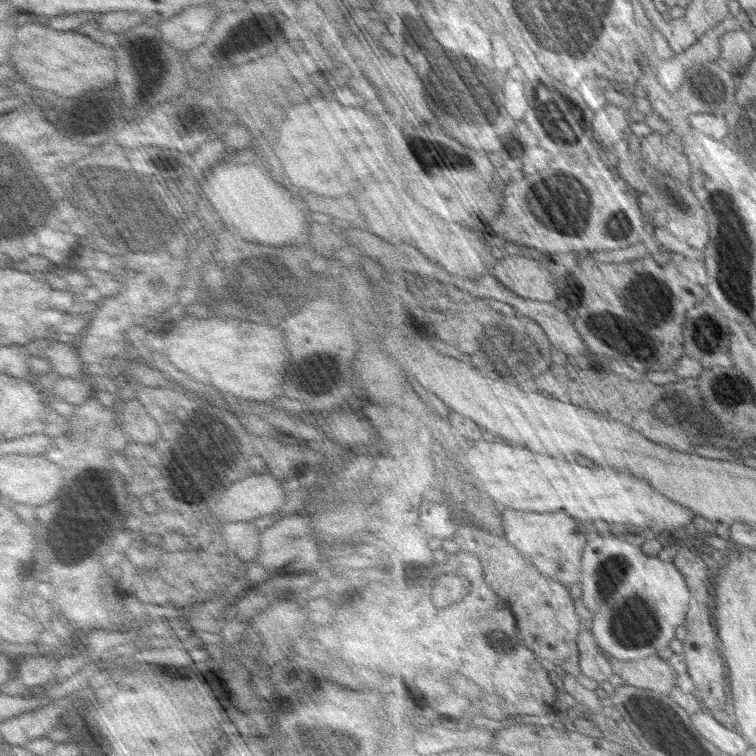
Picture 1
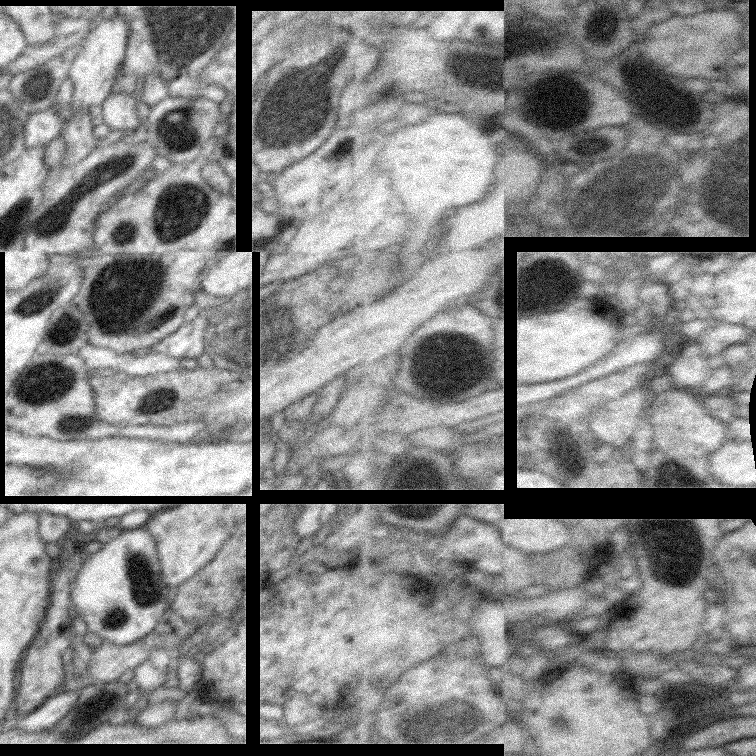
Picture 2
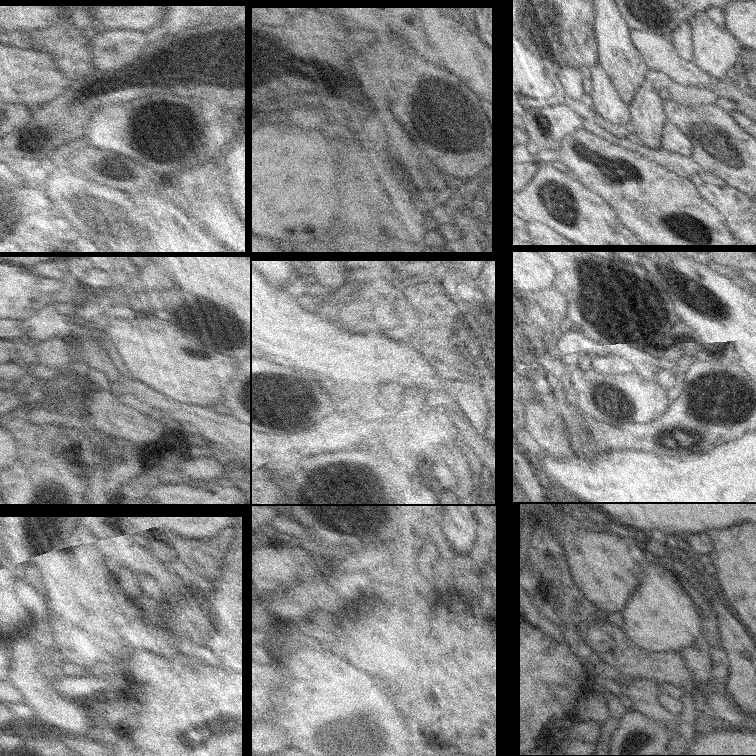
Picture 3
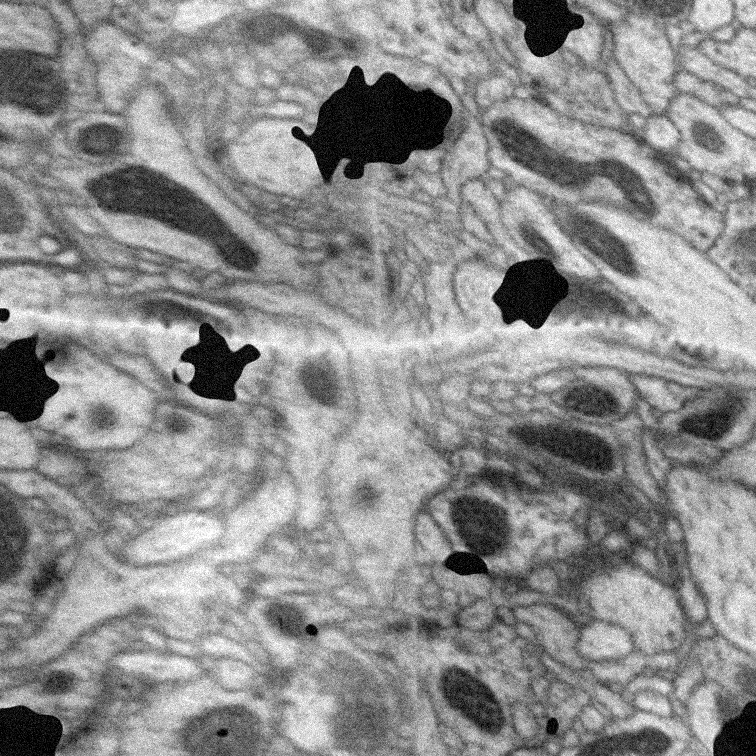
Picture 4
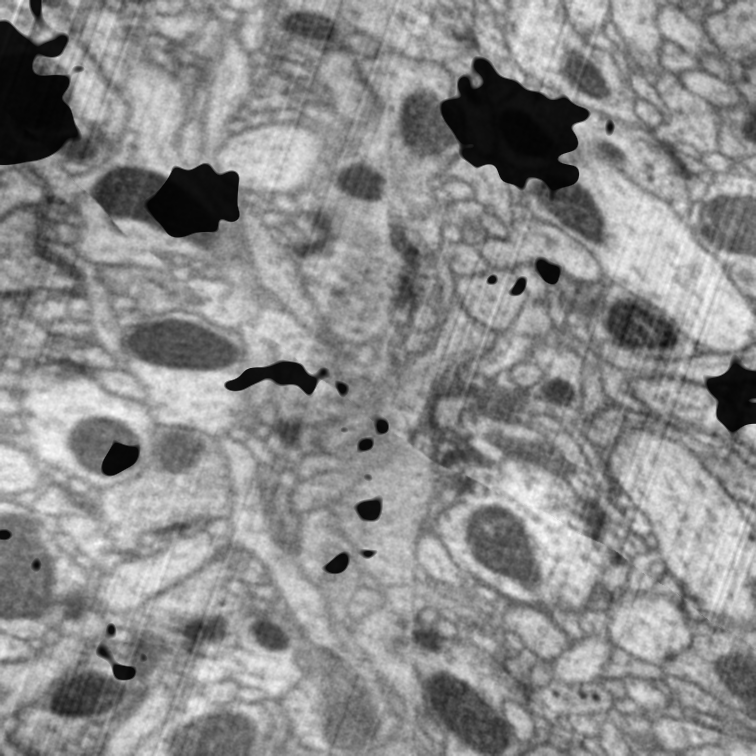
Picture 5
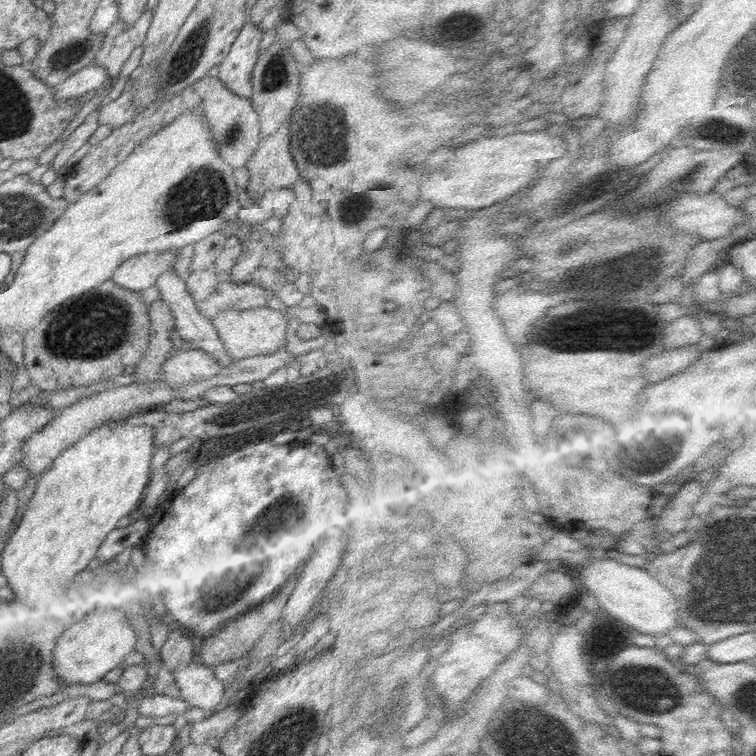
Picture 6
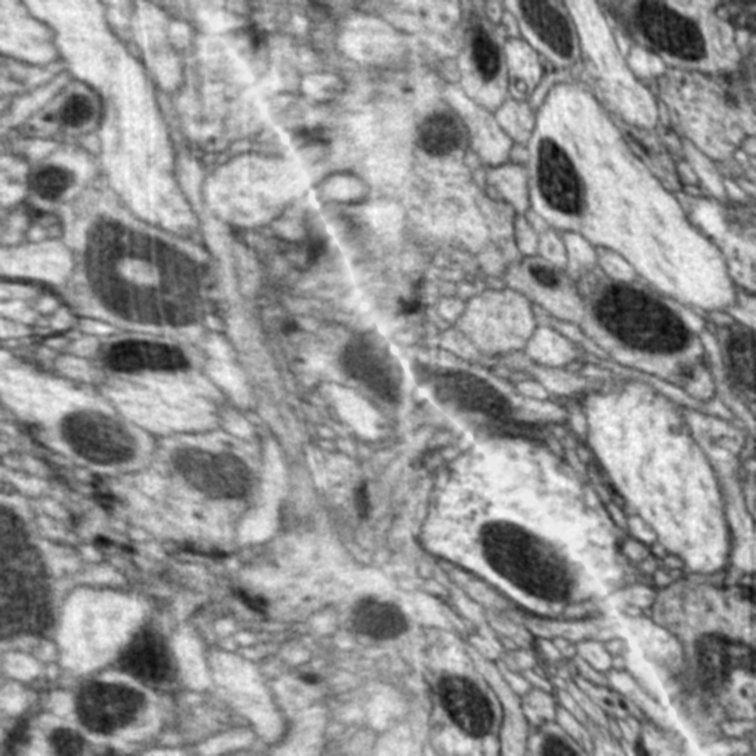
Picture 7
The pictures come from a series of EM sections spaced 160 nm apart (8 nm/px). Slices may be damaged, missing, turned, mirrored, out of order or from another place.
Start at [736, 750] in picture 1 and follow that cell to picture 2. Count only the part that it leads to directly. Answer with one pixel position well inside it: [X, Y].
[48, 712]

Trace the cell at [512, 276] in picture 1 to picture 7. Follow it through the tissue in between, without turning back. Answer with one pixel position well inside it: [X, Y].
[500, 320]

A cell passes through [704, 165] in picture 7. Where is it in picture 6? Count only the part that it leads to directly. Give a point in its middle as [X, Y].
[77, 138]

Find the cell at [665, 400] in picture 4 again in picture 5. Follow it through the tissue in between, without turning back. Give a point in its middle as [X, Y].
[700, 406]

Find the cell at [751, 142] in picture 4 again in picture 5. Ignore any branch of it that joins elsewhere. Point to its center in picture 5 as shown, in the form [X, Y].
[694, 121]

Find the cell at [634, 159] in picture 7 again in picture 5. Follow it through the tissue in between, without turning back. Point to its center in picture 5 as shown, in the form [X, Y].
[648, 248]

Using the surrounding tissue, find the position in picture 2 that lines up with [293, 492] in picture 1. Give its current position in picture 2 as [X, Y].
[470, 478]

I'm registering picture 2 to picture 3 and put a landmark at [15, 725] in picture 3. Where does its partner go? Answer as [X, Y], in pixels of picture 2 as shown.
[744, 727]

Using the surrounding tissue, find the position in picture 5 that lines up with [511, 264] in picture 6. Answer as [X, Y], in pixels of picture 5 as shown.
[211, 259]

